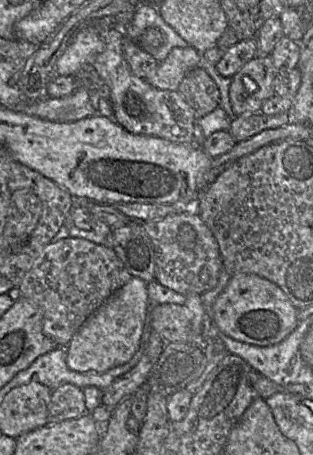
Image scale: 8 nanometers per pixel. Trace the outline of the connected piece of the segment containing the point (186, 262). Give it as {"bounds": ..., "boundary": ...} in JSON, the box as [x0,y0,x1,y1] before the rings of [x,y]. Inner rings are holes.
{"bounds":[142,209,224,295],"boundary":[[[184,209],[142,224],[155,252],[155,280],[183,295],[188,293],[201,295],[217,285],[224,268],[219,244],[210,228],[194,209]],[[203,269],[208,270],[208,280],[202,281]]]}

